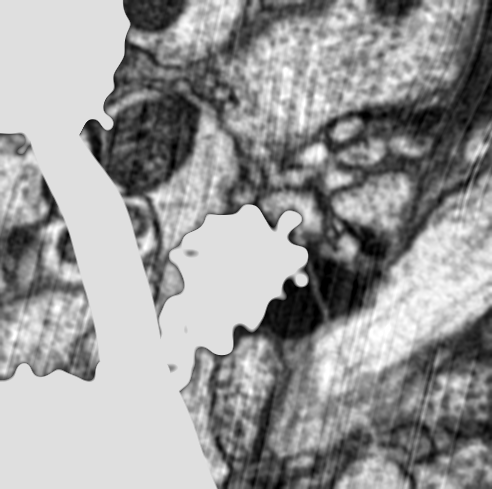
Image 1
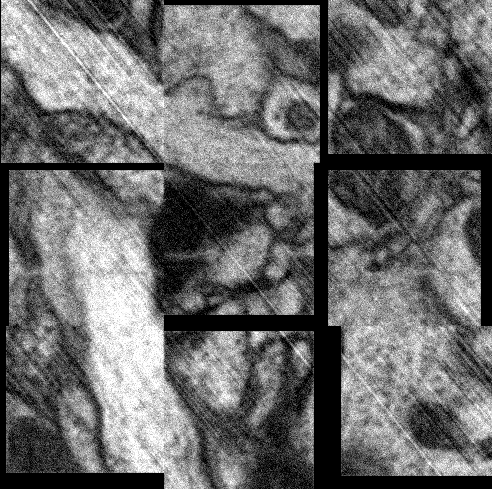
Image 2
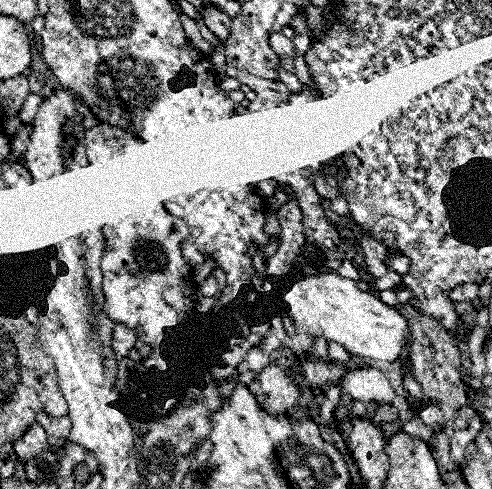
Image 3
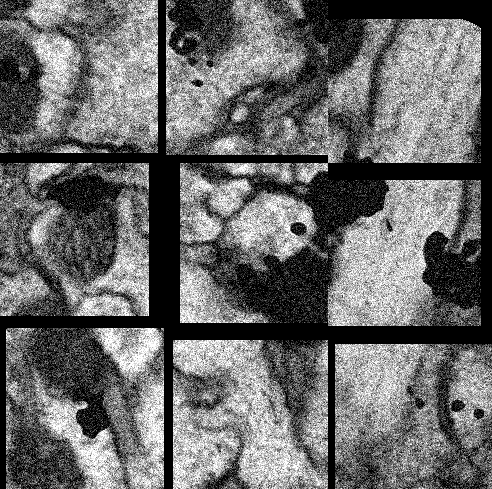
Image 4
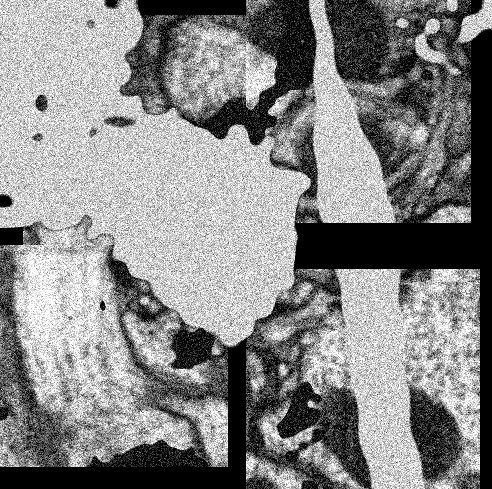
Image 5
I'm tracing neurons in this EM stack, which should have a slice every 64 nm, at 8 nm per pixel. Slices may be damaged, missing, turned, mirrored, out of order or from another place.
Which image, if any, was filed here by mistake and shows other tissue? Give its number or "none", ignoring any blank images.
3

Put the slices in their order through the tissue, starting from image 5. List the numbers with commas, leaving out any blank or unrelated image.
5, 4, 2, 1

